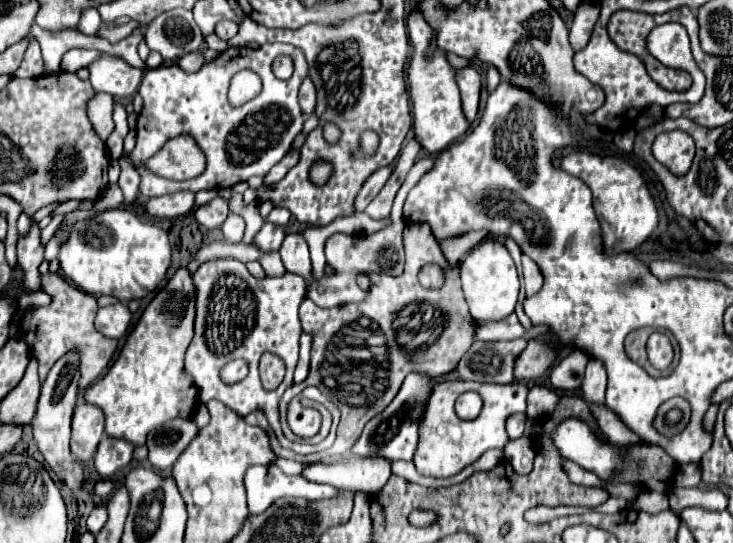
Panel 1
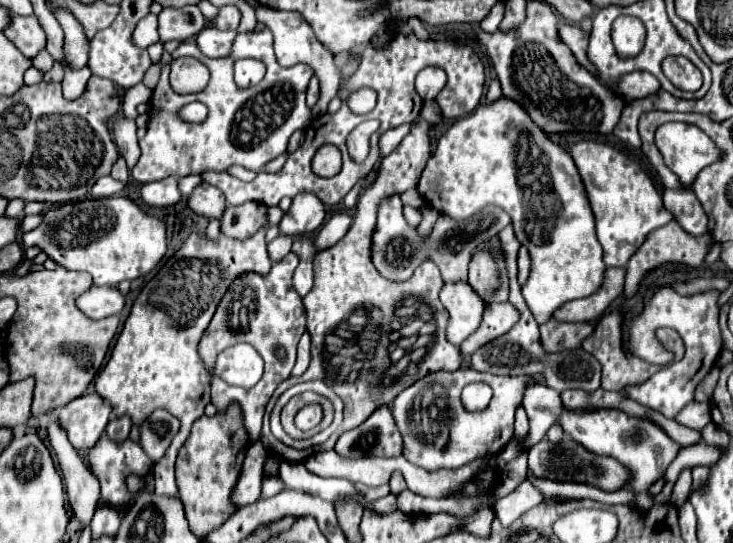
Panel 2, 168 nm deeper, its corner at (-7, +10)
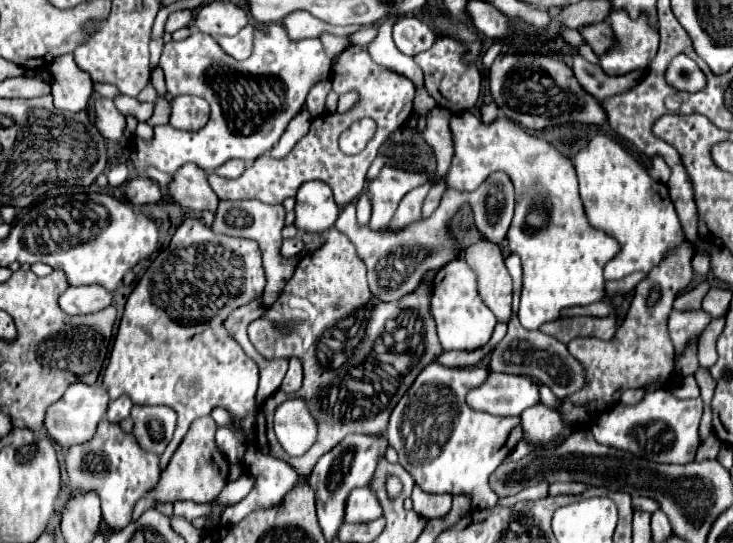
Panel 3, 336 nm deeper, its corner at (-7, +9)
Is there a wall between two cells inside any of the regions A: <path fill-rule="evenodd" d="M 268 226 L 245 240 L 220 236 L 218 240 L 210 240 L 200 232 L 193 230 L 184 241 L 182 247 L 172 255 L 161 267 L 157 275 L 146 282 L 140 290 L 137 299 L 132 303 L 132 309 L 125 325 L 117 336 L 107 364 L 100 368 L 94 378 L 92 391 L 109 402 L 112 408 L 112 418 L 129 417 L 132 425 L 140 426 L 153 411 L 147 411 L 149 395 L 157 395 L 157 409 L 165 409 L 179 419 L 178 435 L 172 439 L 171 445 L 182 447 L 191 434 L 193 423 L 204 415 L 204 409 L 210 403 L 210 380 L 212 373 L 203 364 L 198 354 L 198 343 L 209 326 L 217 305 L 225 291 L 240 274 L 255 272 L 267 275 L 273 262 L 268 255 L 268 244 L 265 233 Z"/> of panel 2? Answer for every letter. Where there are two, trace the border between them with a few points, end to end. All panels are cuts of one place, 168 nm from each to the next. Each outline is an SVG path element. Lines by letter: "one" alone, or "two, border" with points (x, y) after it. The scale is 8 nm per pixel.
A: one

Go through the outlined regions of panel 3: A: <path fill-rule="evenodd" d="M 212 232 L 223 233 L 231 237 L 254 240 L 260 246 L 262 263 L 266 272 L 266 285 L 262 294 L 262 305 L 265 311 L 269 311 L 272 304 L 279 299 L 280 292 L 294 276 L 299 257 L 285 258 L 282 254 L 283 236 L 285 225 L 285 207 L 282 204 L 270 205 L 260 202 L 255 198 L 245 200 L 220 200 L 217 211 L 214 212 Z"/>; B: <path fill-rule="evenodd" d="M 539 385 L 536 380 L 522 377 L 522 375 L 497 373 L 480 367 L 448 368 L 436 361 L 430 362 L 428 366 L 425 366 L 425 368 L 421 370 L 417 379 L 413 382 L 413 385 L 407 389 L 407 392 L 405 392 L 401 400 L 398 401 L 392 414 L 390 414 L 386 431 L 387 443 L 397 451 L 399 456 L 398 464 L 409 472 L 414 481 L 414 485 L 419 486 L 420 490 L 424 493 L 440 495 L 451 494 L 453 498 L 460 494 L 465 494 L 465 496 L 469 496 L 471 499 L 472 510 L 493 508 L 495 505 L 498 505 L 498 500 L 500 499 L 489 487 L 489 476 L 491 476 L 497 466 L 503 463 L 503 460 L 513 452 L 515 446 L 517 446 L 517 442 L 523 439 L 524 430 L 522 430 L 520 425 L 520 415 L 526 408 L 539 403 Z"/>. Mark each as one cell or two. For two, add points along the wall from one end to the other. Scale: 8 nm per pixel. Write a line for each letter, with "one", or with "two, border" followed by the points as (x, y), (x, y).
A: one
B: two, border (489, 371), (484, 381), (465, 395), (465, 402), (474, 410), (519, 417)

